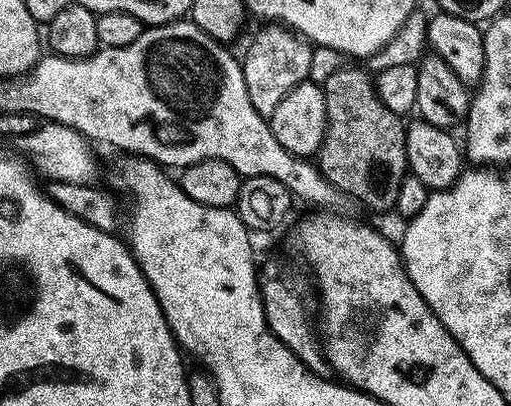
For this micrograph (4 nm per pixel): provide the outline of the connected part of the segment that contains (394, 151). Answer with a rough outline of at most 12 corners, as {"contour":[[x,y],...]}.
{"contour":[[373,75],[321,86],[317,156],[339,192],[392,210],[409,174],[407,127]]}

